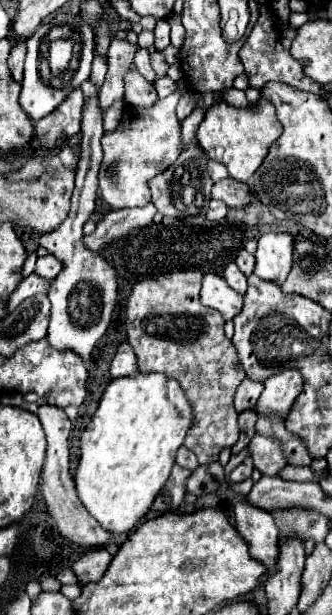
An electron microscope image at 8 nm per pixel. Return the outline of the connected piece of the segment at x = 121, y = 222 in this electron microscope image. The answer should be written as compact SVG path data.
M149 202L143 208L123 208L109 212L99 224L97 230L91 236L85 236L85 244L99 252L107 242L113 242L117 238L123 238L133 228L143 228L153 222L155 206Z

